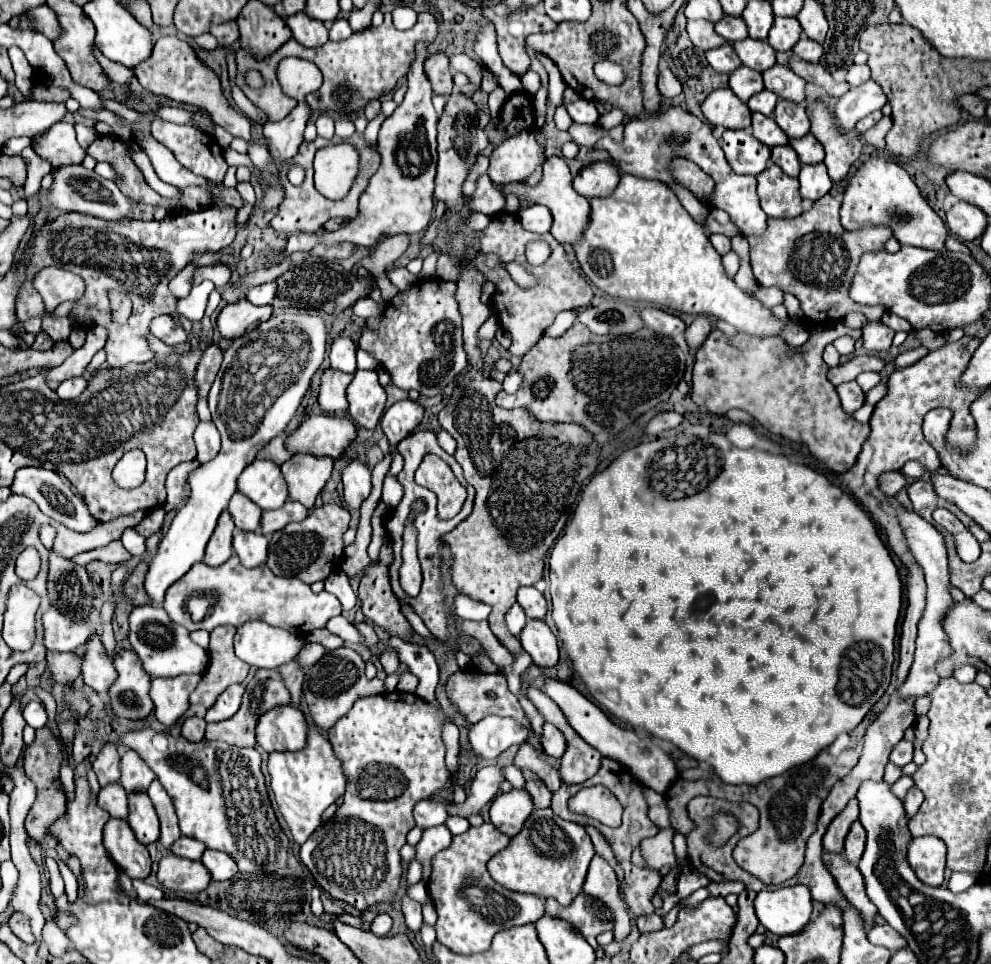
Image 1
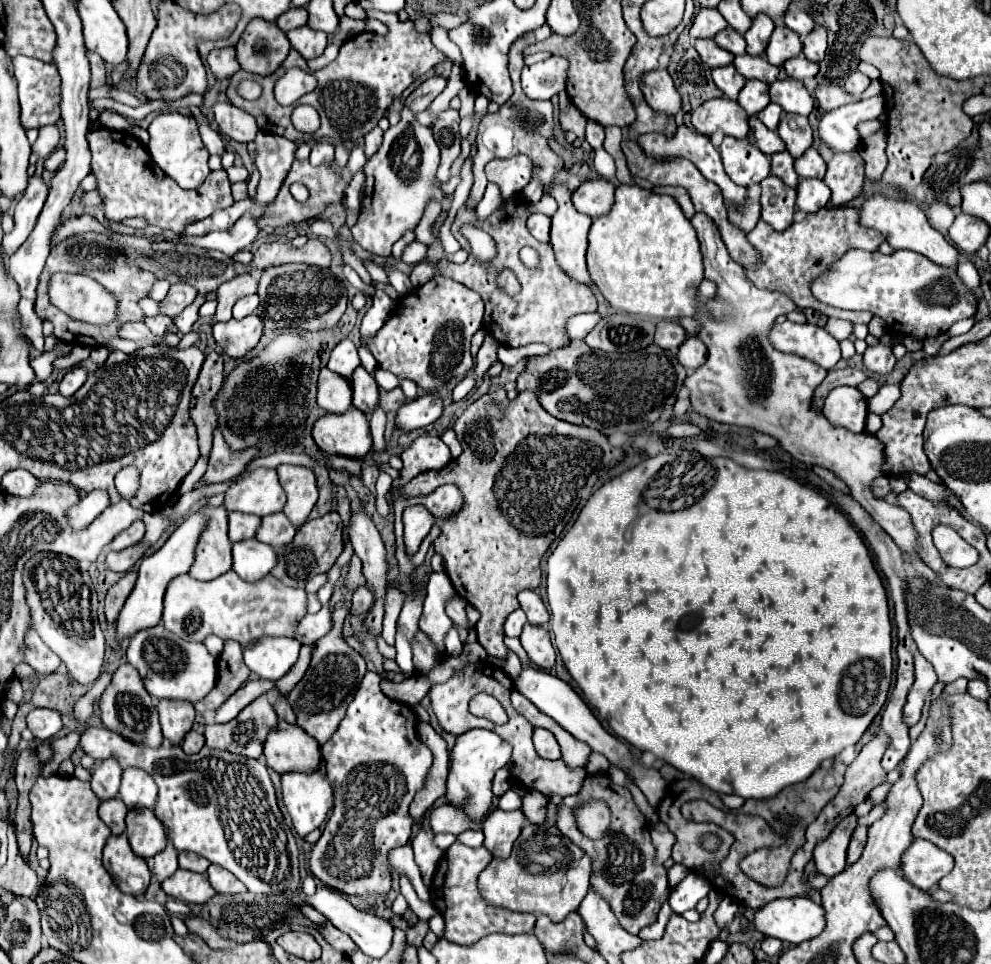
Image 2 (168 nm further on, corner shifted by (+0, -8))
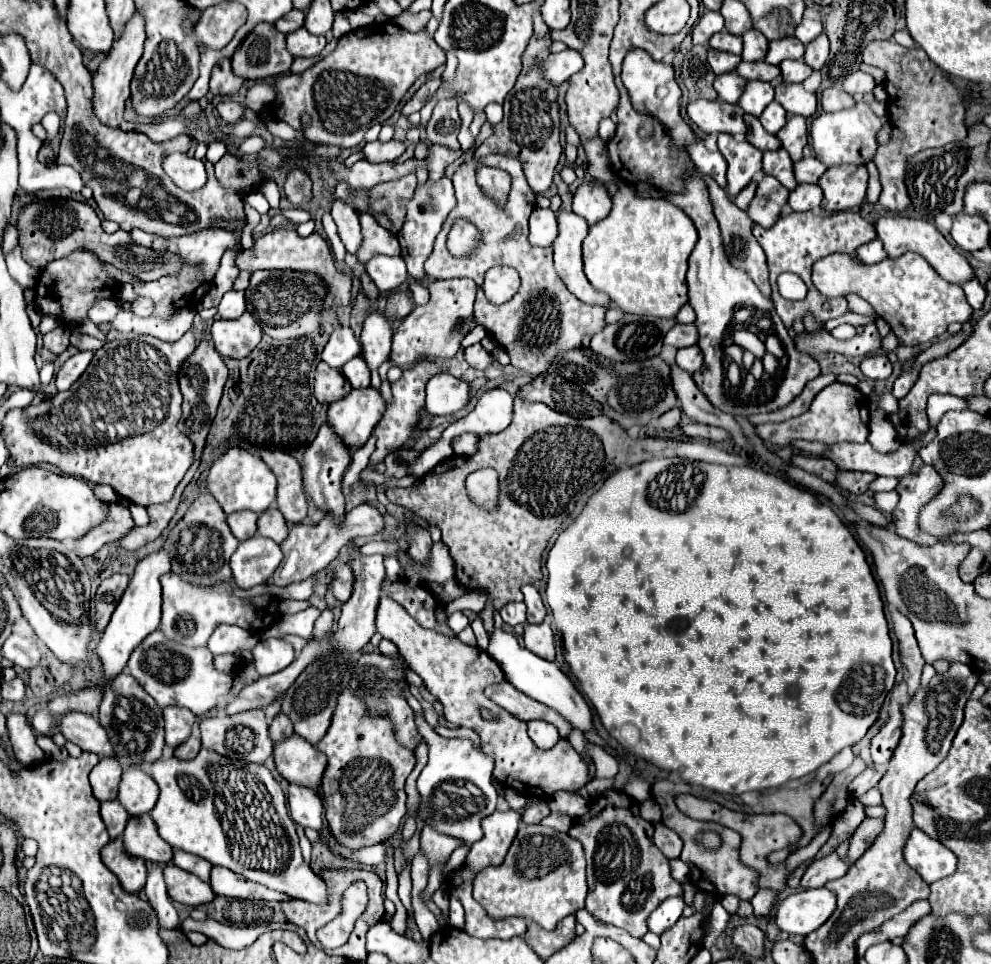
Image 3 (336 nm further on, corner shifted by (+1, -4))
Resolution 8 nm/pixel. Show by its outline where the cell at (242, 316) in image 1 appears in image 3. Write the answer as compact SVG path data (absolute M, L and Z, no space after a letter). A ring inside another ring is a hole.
M244 313L238 319L218 319L212 325L212 341L216 351L224 357L248 357L260 339L262 329L250 313Z

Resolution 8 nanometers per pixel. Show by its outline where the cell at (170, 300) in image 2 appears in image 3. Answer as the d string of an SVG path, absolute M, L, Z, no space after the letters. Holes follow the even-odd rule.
M140 297L138 301L132 303L132 311L138 315L138 317L150 317L154 313L154 303L149 298Z

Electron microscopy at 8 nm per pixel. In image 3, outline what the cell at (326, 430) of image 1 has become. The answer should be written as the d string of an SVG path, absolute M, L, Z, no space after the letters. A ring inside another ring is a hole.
M354 389L348 397L328 407L328 425L344 441L344 445L362 447L368 441L376 423L382 419L382 413L384 413L384 401L376 389Z

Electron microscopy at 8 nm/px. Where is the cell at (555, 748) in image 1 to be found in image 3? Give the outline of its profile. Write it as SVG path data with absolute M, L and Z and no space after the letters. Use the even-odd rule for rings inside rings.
M528 721L528 735L534 741L534 745L538 745L538 749L552 749L558 743L558 731L554 725L546 723L546 721Z

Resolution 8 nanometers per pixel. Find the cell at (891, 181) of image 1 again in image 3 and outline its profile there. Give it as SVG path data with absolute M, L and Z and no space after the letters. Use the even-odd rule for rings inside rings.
M888 213L888 215L880 217L874 223L874 227L876 227L878 237L884 243L884 249L888 253L888 257L894 259L894 257L900 257L906 251L914 251L914 253L920 253L950 283L960 285L960 283L968 281L970 277L974 277L974 271L972 271L968 259L946 241L946 237L936 229L936 225L932 221L928 221L928 219L922 221L922 219L912 217L908 213Z

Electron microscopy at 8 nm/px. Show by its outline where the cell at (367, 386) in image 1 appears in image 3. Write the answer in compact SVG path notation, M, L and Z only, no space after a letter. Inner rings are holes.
M354 357L352 361L348 361L342 367L342 373L346 375L346 379L350 381L350 385L354 389L366 389L370 387L370 369L366 367L362 357Z

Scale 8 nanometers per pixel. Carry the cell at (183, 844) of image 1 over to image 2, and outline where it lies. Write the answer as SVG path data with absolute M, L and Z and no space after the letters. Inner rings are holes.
M179 853L179 867L205 875L207 867L209 867L209 861L199 857L197 853Z

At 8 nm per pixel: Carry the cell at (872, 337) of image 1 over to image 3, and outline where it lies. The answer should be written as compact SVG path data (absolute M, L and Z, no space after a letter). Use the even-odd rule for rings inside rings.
M872 353L872 355L868 355L868 357L862 359L860 369L872 381L876 381L876 379L888 379L890 373L892 373L892 363L888 361L886 353Z

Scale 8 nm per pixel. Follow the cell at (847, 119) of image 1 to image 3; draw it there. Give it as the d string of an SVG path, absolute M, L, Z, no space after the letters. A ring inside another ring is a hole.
M860 101L850 109L836 111L836 113L822 113L812 121L810 137L816 155L824 161L824 165L840 165L840 163L854 163L864 165L872 161L876 151L876 133L884 125L884 117L876 117L868 103Z

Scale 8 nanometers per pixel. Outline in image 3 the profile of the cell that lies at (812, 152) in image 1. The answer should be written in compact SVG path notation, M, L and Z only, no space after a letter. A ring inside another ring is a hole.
M802 157L794 163L794 175L798 183L816 183L824 171L826 165L820 163L816 157Z

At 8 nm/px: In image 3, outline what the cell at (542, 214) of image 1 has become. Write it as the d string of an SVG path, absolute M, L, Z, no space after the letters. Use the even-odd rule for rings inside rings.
M536 207L530 215L530 235L528 241L538 247L550 247L558 235L556 213L552 209Z

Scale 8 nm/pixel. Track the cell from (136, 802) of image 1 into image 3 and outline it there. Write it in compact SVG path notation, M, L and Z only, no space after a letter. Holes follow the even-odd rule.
M150 813L130 817L124 829L124 847L130 855L154 863L170 863L174 855L172 847L158 835Z

